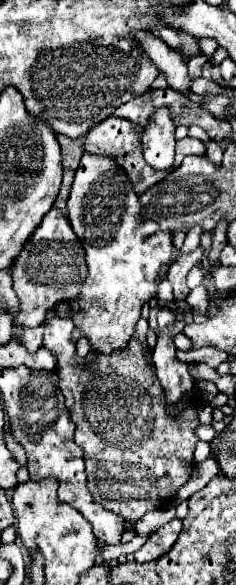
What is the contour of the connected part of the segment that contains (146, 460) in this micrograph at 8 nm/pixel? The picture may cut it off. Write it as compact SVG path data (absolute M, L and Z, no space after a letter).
M53 316L51 322L45 322L45 336L43 346L49 348L59 366L57 376L61 378L61 392L65 396L65 406L71 414L71 420L75 422L75 442L85 452L85 466L87 466L87 484L93 492L93 498L103 506L125 520L139 520L143 514L157 510L165 504L169 504L175 498L175 492L189 480L193 472L193 452L199 442L195 436L195 428L199 426L195 400L193 402L181 402L181 412L171 418L165 412L165 396L163 388L153 372L153 366L147 362L147 320L139 320L139 330L129 340L129 346L125 350L117 350L109 356L99 356L97 364L87 364L81 360L75 352L75 344L71 342L73 322L63 320L59 316Z

